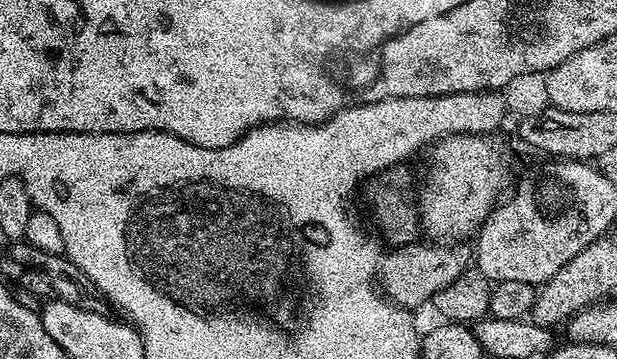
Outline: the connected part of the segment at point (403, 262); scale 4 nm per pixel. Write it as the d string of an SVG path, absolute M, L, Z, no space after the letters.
M417 242L392 248L389 253L380 262L379 287L389 300L409 310L416 310L419 304L427 305L438 290L446 290L454 278L469 271L474 260L474 248L468 242Z

